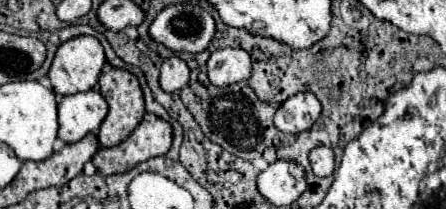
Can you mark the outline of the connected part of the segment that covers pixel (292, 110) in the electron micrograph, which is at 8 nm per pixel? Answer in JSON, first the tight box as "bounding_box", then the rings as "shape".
{"bounding_box":[275,91,321,133],"shape":[[[311,91],[289,97],[275,113],[275,127],[283,133],[301,133],[309,129],[321,115],[321,103]]]}

